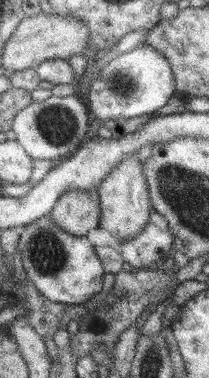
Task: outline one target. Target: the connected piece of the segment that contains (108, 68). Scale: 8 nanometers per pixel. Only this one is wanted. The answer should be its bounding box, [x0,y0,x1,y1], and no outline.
[88,44,175,121]

